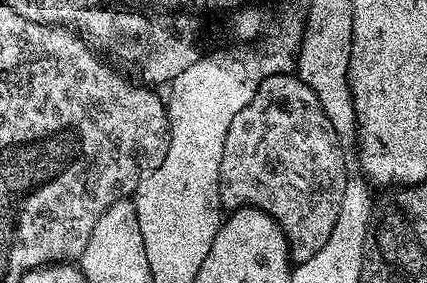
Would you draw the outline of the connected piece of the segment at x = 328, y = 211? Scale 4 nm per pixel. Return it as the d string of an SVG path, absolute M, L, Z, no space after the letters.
M268 75L248 106L232 119L224 141L224 158L220 162L220 198L223 209L255 208L264 210L282 228L290 247L290 258L295 265L308 262L328 237L332 226L340 218L340 202L344 202L346 185L346 156L342 153L343 141L339 140L328 114L320 106L316 94L304 86L297 75Z

